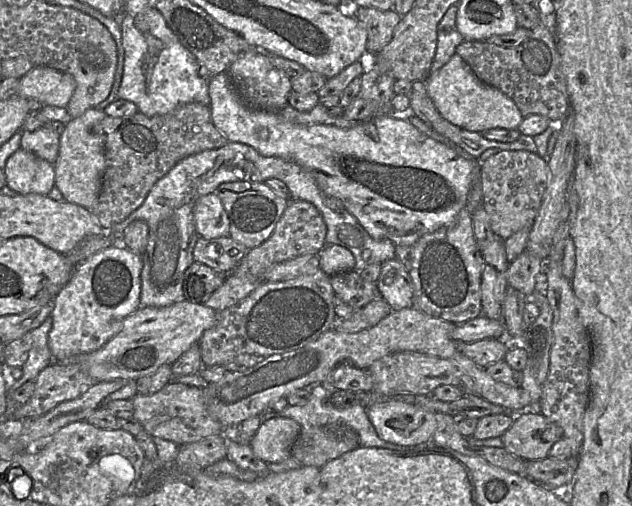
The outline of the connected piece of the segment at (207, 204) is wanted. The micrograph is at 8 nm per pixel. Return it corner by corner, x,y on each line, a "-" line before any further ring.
216,193
198,198
193,208
193,218
200,237
213,239
230,234
227,212

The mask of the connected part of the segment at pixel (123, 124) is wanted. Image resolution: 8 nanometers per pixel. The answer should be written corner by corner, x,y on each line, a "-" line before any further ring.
199,102
179,105
169,113
146,116
139,111
127,117
105,116
101,122
105,136
105,171
100,192
91,208
104,230
110,230
135,211
145,200
153,185
182,159
202,151
222,147
227,138
212,122
209,106

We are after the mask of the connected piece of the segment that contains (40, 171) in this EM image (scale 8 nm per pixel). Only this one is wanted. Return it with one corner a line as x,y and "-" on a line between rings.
18,148
3,169
5,185
18,194
47,195
55,185
54,164

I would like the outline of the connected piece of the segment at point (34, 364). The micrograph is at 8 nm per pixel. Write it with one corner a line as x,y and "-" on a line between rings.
48,316
44,322
31,331
33,345
29,351
28,359
21,367
22,375
16,381
8,382
8,393
28,381
35,381
38,374
53,363
53,357
48,346
48,335
51,330
52,319

